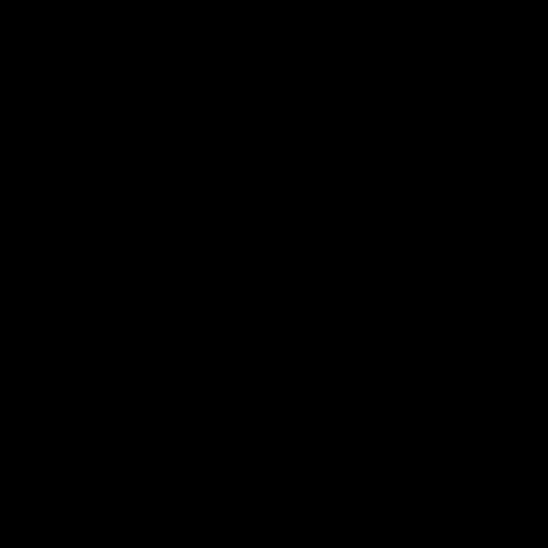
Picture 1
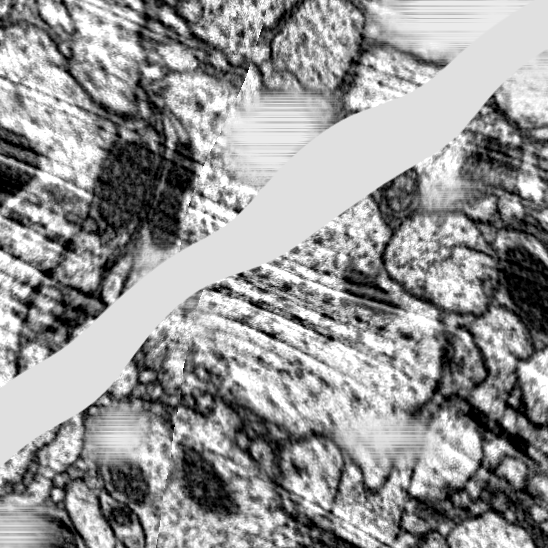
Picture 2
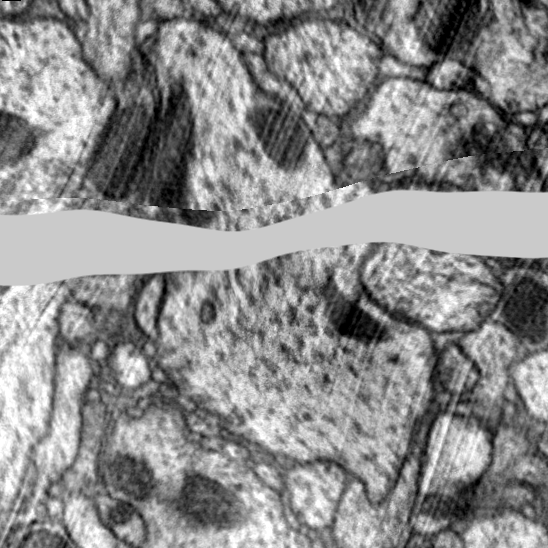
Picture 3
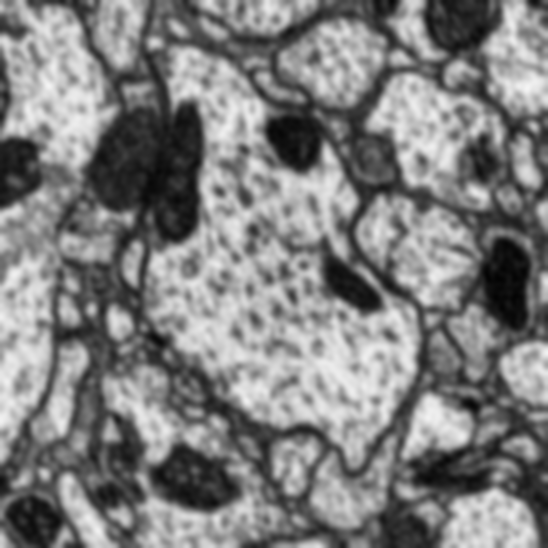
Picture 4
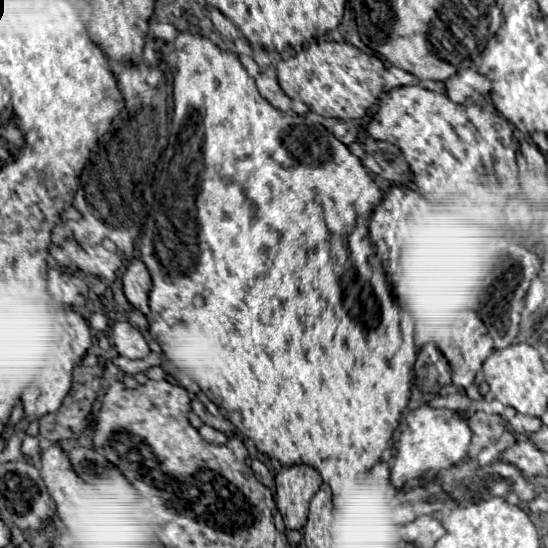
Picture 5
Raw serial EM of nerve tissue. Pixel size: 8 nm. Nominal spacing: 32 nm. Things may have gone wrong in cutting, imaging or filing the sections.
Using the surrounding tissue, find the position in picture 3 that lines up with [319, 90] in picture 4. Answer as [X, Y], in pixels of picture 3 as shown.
[308, 91]

